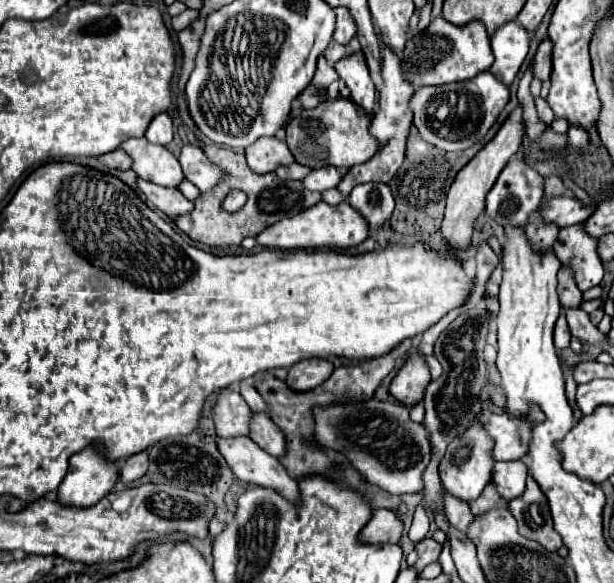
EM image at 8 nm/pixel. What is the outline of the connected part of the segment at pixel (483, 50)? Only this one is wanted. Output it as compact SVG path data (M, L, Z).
M436 16L424 32L418 32L412 42L404 48L402 54L402 72L404 78L414 88L420 86L442 86L450 82L470 80L480 72L486 72L492 66L492 50L490 36L482 22L470 22L466 26L454 26L446 22L442 16Z

